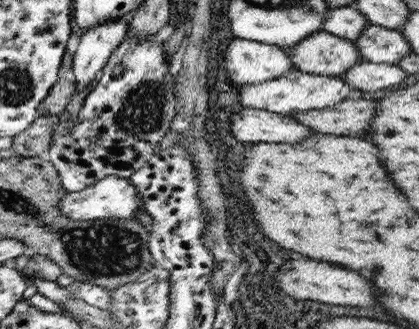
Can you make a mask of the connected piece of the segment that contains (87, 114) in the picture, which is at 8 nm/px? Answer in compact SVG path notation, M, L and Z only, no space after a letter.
M132 32L125 35L125 41L117 47L101 75L90 86L70 134L55 136L52 146L45 154L54 167L57 167L61 184L67 191L82 191L108 176L129 178L145 166L144 161L148 161L148 157L154 153L158 141L166 135L172 119L176 117L176 77L172 75L170 66L165 45L163 41L156 39L156 34L144 39Z

